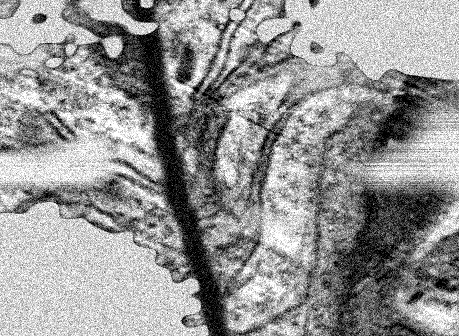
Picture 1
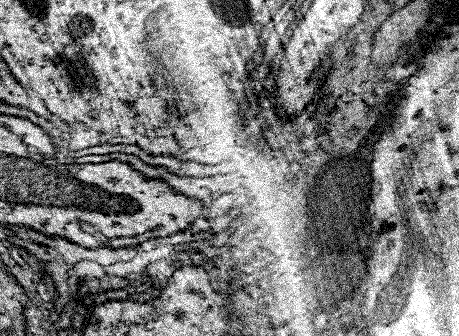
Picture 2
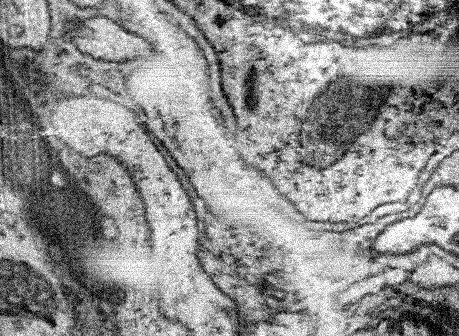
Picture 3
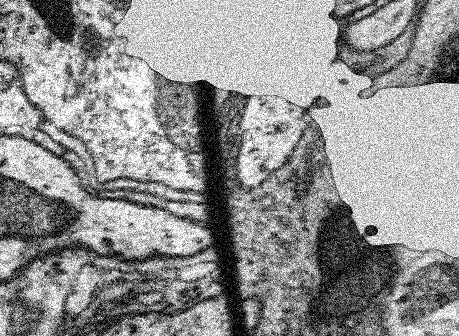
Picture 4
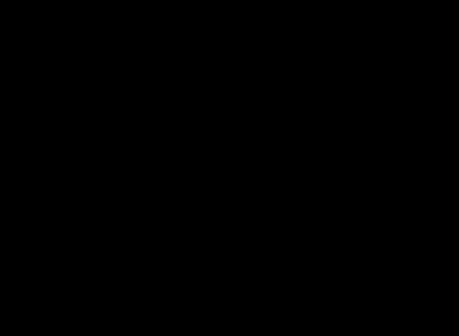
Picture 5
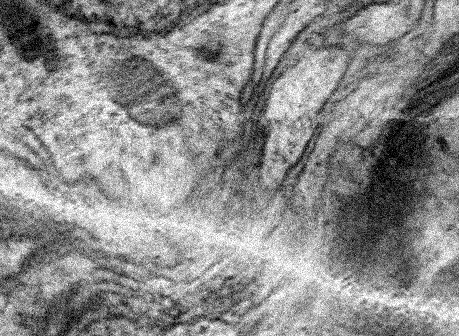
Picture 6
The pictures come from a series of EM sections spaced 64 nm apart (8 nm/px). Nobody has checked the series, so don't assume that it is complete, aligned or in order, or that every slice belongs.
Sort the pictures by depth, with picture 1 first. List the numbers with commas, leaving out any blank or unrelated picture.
1, 3, 6, 4, 2

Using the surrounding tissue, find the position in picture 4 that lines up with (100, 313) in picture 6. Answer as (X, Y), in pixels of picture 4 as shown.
(102, 306)

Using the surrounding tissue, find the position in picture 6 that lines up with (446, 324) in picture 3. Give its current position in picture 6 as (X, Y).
(68, 307)

